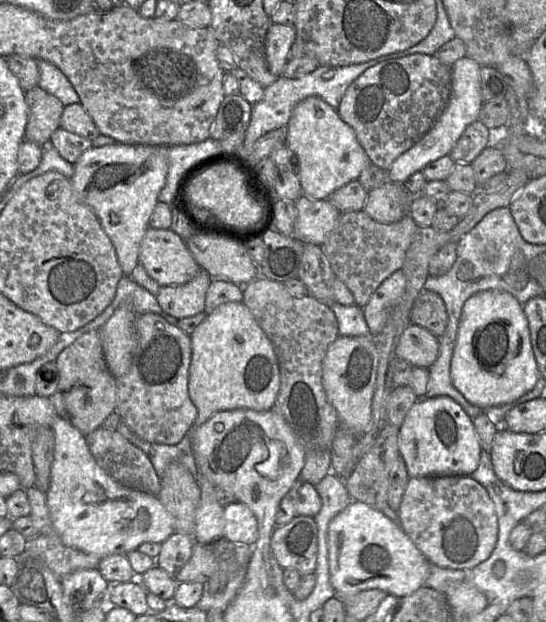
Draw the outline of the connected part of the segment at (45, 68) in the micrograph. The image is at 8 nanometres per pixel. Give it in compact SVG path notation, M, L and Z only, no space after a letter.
M36 60L40 73L38 86L58 98L64 106L80 103L80 98L65 74L52 63Z

